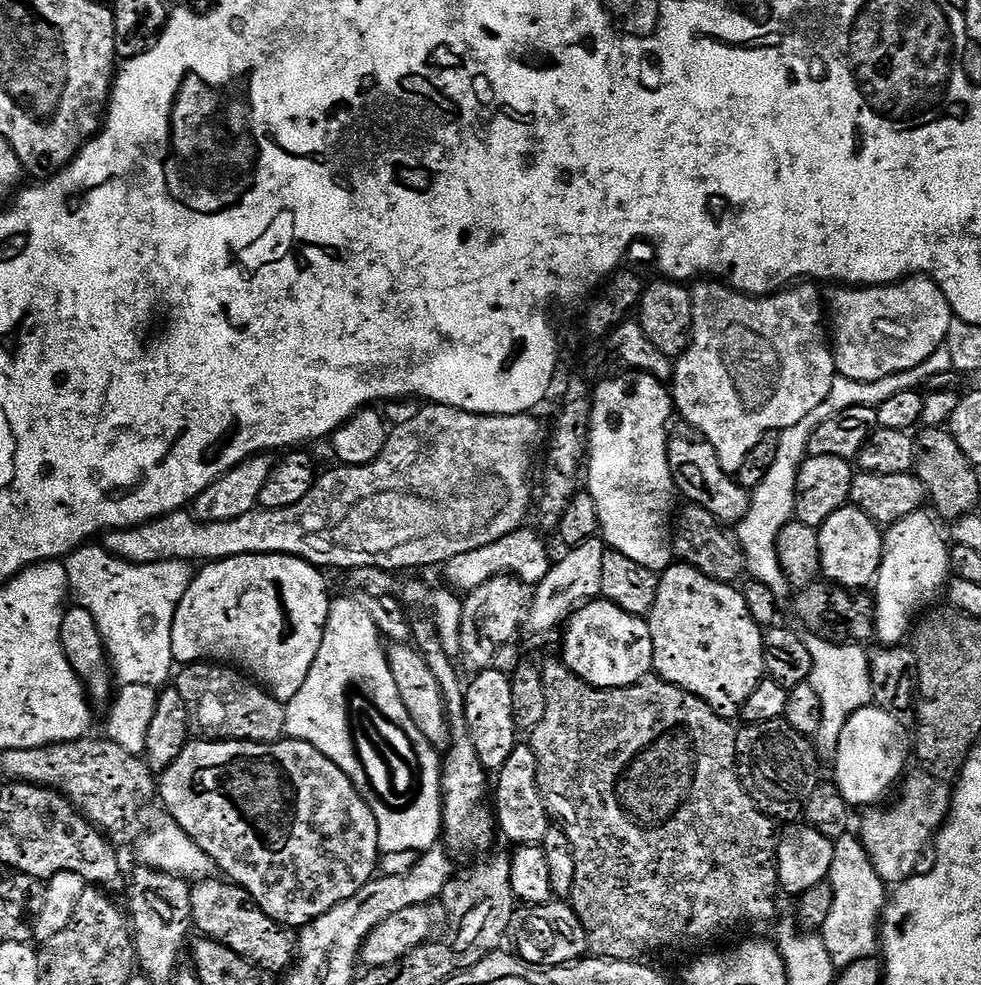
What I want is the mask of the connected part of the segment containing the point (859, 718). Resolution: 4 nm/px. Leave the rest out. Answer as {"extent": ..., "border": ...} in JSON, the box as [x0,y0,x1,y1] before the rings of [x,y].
{"extent":[834,706,910,806],"border":[[[875,706],[858,710],[848,719],[834,757],[834,783],[850,806],[875,803],[896,779],[905,775],[908,756],[910,760],[910,728],[904,723],[901,717]]]}

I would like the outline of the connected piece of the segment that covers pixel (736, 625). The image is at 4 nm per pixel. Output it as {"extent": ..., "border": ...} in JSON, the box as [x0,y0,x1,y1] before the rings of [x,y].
{"extent":[646,562,765,721],"border":[[[673,562],[659,573],[660,585],[654,606],[646,619],[652,639],[652,666],[660,679],[677,684],[705,700],[723,720],[735,721],[740,715],[740,705],[750,698],[754,686],[765,679],[764,632],[754,622],[746,598],[739,587],[708,577],[694,566]]]}

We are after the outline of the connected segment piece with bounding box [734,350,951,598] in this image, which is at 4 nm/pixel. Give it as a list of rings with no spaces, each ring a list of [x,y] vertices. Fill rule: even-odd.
[[[947,350],[935,352],[926,362],[922,362],[917,368],[911,368],[905,372],[895,372],[893,376],[887,376],[881,380],[875,380],[867,384],[861,380],[851,380],[845,376],[837,375],[836,381],[832,383],[830,394],[822,406],[817,406],[815,410],[810,410],[802,422],[794,426],[783,429],[779,433],[778,454],[774,458],[774,464],[770,470],[766,470],[766,476],[762,478],[759,486],[751,489],[748,501],[748,512],[741,518],[740,523],[735,525],[734,535],[738,539],[740,548],[744,552],[744,563],[746,572],[751,579],[762,582],[770,586],[770,590],[777,598],[783,598],[790,592],[790,585],[782,566],[778,562],[778,534],[782,526],[786,526],[796,514],[796,482],[798,480],[798,470],[804,465],[808,456],[808,443],[810,434],[826,422],[834,414],[846,410],[850,406],[867,404],[875,406],[886,402],[886,398],[894,394],[902,394],[902,390],[916,390],[921,386],[927,385],[928,379],[932,375],[942,374],[949,367],[951,356]],[[920,384],[920,385],[919,385]]]

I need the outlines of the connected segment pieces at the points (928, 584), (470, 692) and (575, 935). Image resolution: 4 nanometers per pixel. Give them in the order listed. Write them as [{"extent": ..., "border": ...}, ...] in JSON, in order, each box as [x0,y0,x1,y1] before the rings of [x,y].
[{"extent":[874,510,951,647],"border":[[[921,510],[885,531],[883,558],[874,581],[877,641],[887,647],[899,645],[909,635],[913,622],[924,610],[926,602],[947,585],[951,567],[947,541],[943,540],[935,522],[927,511]]]},{"extent":[464,666,518,773],"border":[[[493,666],[483,669],[480,676],[473,684],[467,685],[464,694],[464,717],[468,723],[467,735],[471,736],[474,742],[474,750],[478,750],[478,758],[482,766],[489,773],[499,772],[502,766],[506,766],[506,758],[516,749],[518,743],[518,729],[514,722],[514,698],[512,697],[512,682],[507,671],[499,672],[499,667]]]},{"extent":[510,902,589,969],"border":[[[549,902],[524,906],[512,917],[510,935],[516,939],[515,951],[526,964],[543,969],[572,964],[589,955],[588,935],[578,914],[568,902]]]}]

